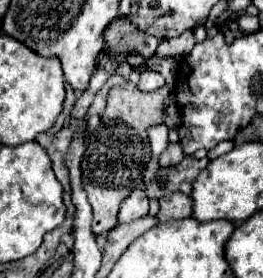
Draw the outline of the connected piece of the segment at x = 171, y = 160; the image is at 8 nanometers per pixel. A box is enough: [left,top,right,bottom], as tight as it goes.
[159,143,183,167]

